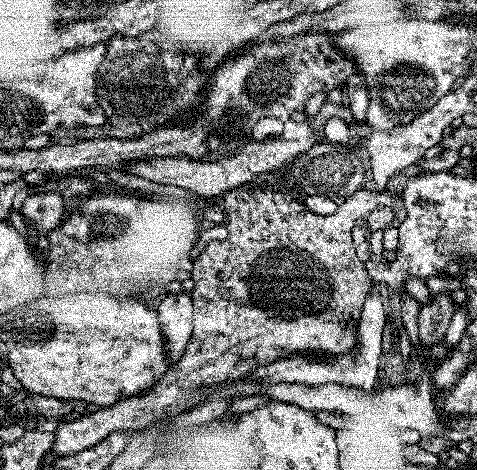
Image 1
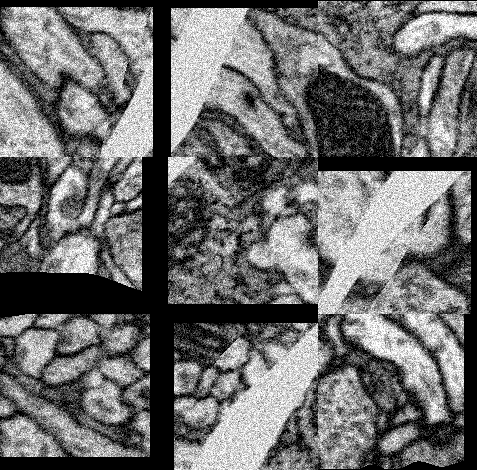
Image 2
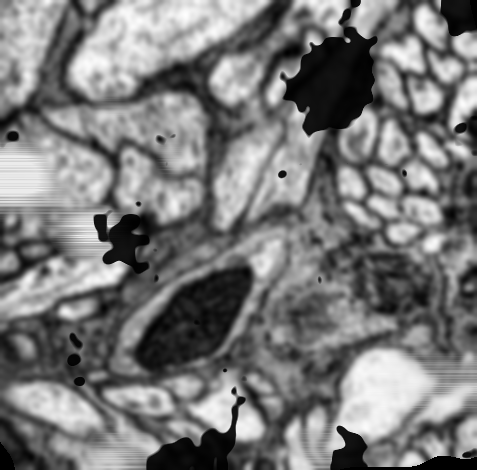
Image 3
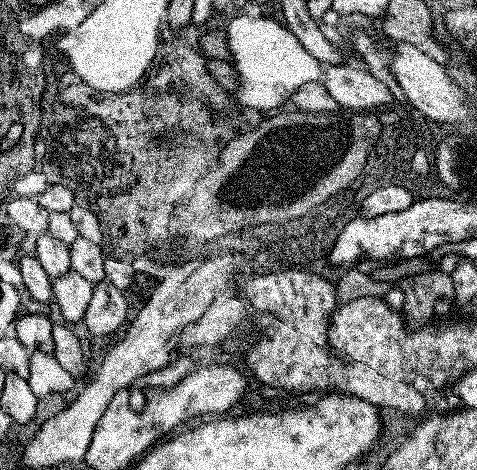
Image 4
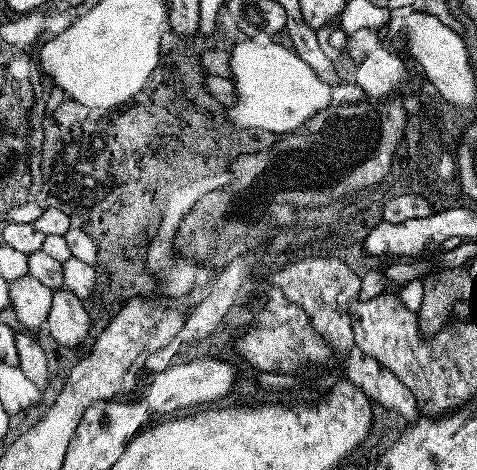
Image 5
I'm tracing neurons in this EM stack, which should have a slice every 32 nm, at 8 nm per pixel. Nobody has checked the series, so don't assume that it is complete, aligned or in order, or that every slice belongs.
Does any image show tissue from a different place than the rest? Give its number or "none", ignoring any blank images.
1

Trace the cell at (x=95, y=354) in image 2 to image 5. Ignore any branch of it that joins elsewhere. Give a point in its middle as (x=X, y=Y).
(x=33, y=359)

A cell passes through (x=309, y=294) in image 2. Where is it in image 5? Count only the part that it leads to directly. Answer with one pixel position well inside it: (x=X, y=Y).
(x=103, y=61)

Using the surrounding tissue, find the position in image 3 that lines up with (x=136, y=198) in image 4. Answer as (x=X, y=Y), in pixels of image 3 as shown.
(x=323, y=250)

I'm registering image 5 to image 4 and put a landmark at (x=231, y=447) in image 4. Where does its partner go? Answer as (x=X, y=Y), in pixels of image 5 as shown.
(x=228, y=433)

